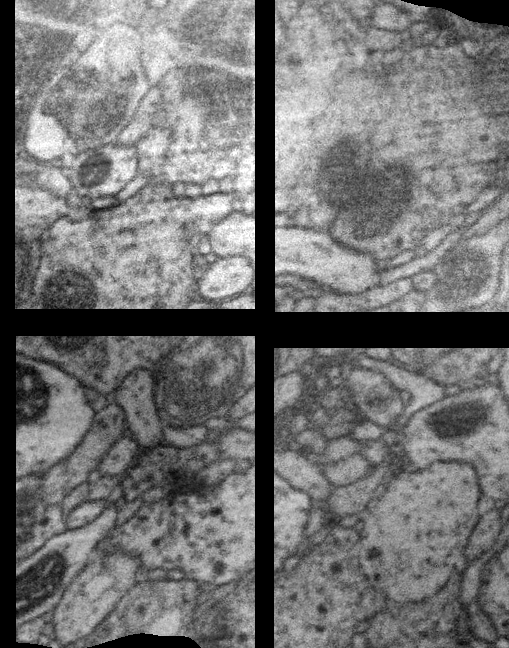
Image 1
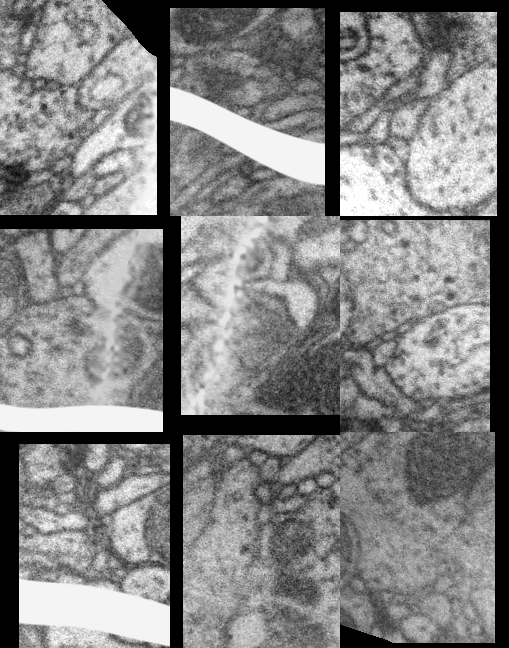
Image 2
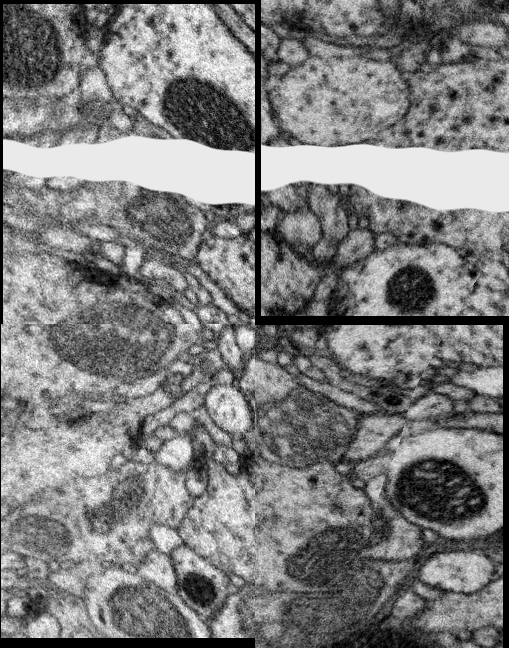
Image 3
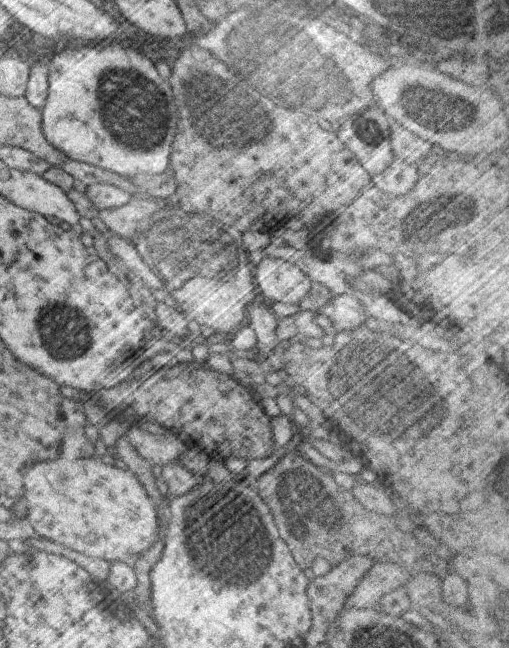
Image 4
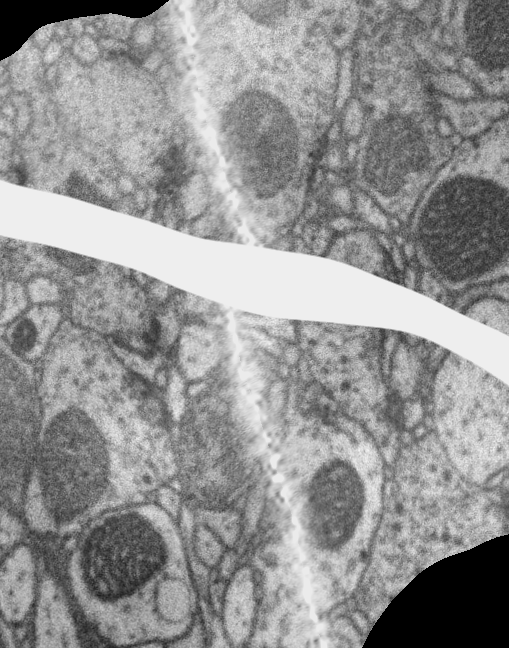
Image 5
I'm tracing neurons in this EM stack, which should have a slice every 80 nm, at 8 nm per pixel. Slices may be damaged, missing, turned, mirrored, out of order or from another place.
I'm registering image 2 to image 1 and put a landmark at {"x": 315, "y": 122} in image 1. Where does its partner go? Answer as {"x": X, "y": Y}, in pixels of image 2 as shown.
{"x": 202, "y": 544}

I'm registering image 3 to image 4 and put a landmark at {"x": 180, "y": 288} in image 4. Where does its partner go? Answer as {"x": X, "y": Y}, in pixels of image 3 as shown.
{"x": 299, "y": 393}

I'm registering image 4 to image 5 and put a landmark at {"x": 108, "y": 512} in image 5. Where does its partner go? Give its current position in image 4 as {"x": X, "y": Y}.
{"x": 175, "y": 124}

